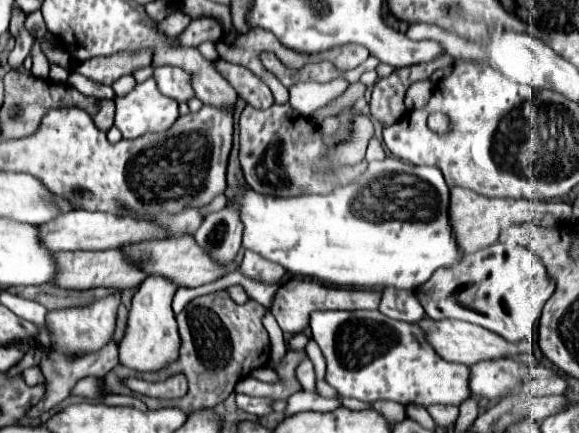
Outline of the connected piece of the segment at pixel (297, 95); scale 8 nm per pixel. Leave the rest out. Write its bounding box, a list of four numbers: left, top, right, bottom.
[289,81,349,115]

